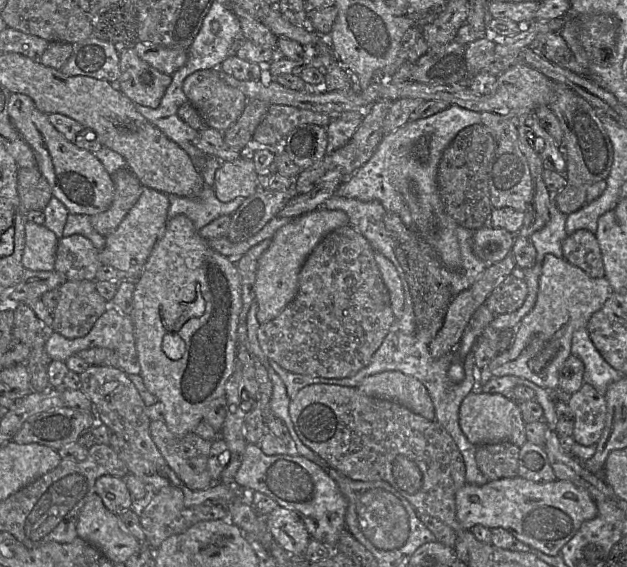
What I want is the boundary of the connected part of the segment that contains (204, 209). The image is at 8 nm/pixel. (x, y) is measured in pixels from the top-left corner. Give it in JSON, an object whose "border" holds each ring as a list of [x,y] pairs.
{"border":[[[205,185],[199,197],[188,198],[175,194],[168,194],[168,219],[177,215],[185,215],[198,231],[216,218],[231,215],[245,200],[245,197],[236,197],[230,202],[221,202],[215,195],[213,186]]]}

